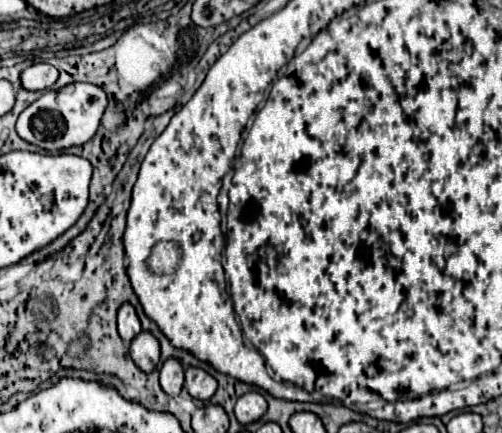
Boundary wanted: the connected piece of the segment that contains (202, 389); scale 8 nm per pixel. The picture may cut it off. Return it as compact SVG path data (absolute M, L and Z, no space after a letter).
M186 368L186 390L196 400L210 400L216 392L216 380L202 368Z

